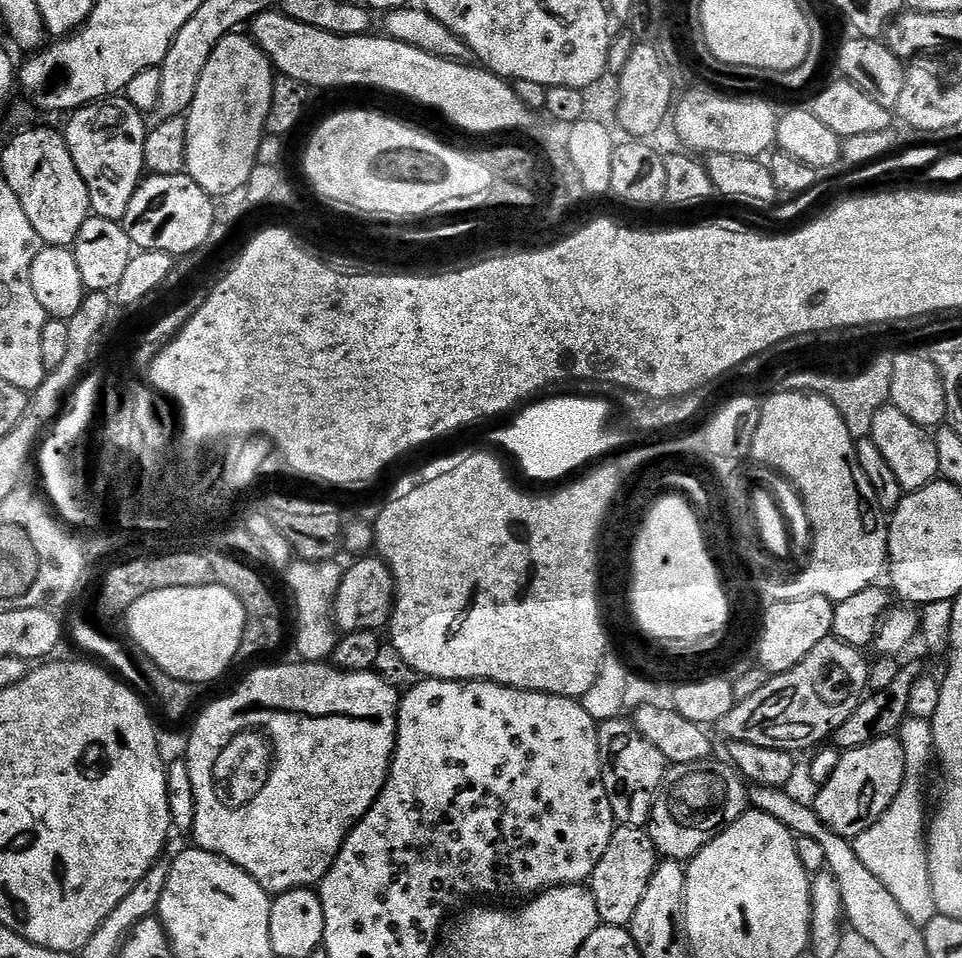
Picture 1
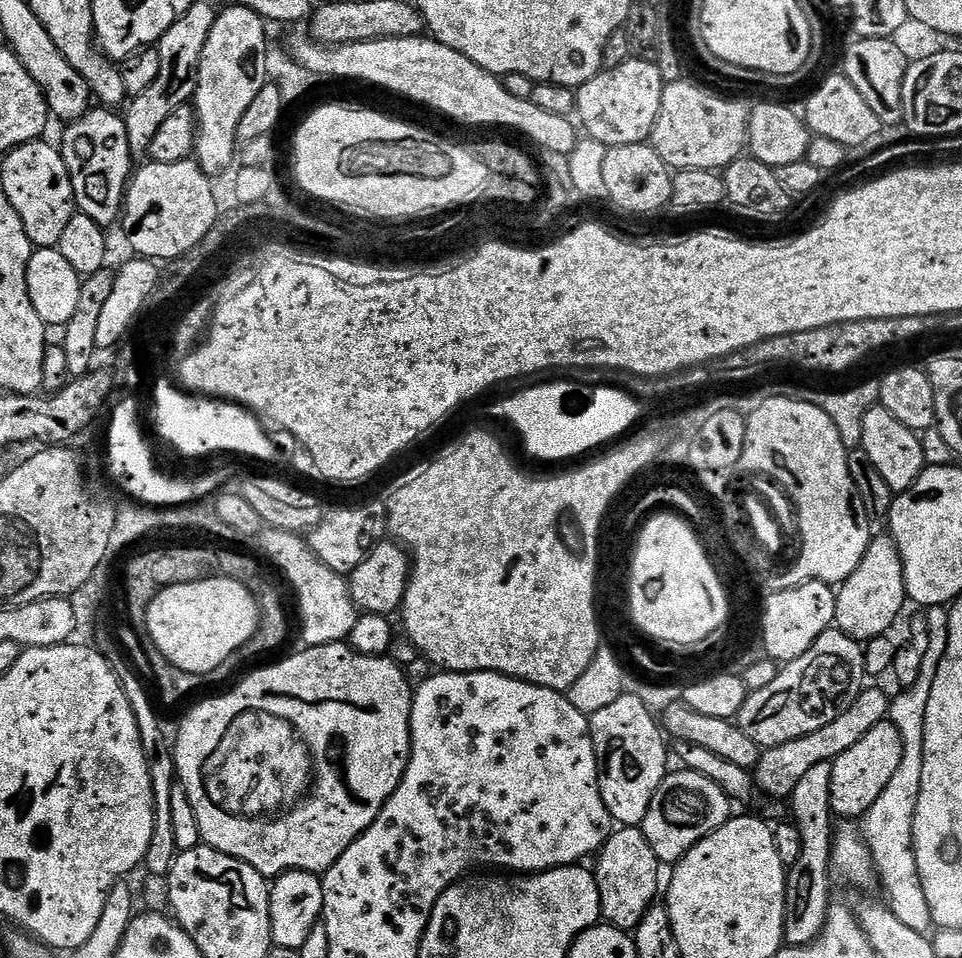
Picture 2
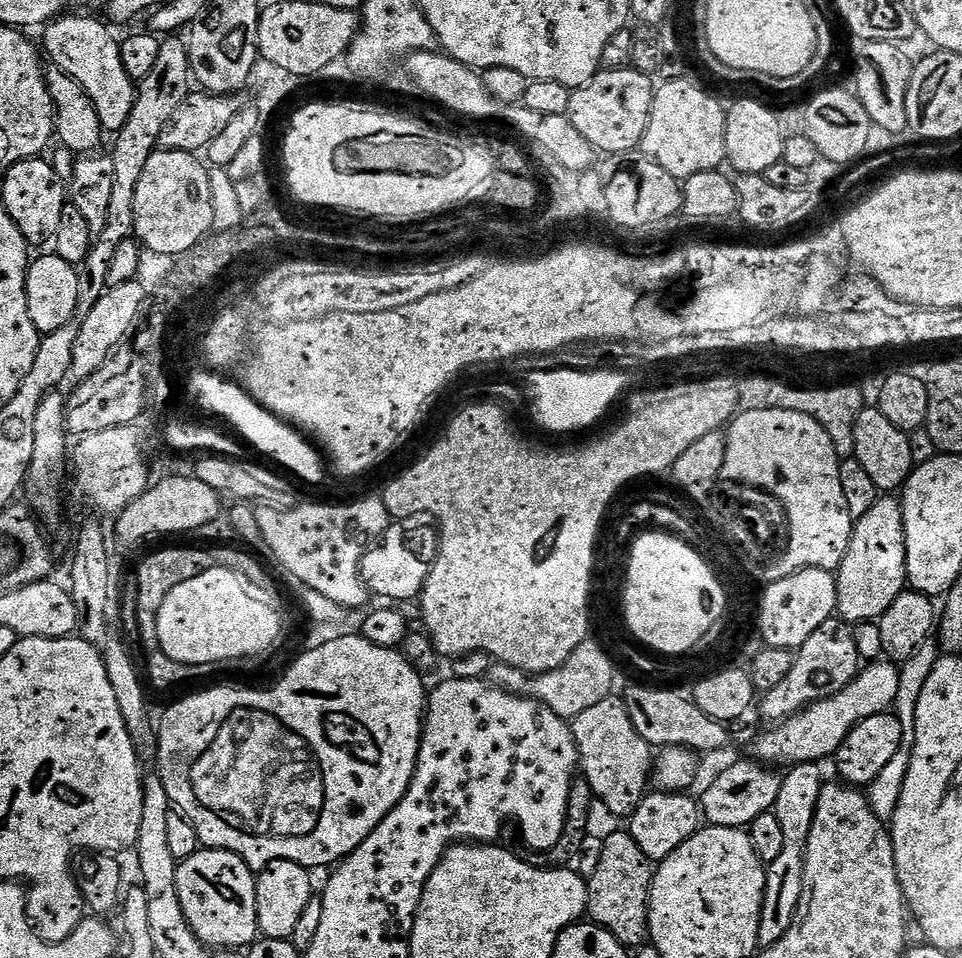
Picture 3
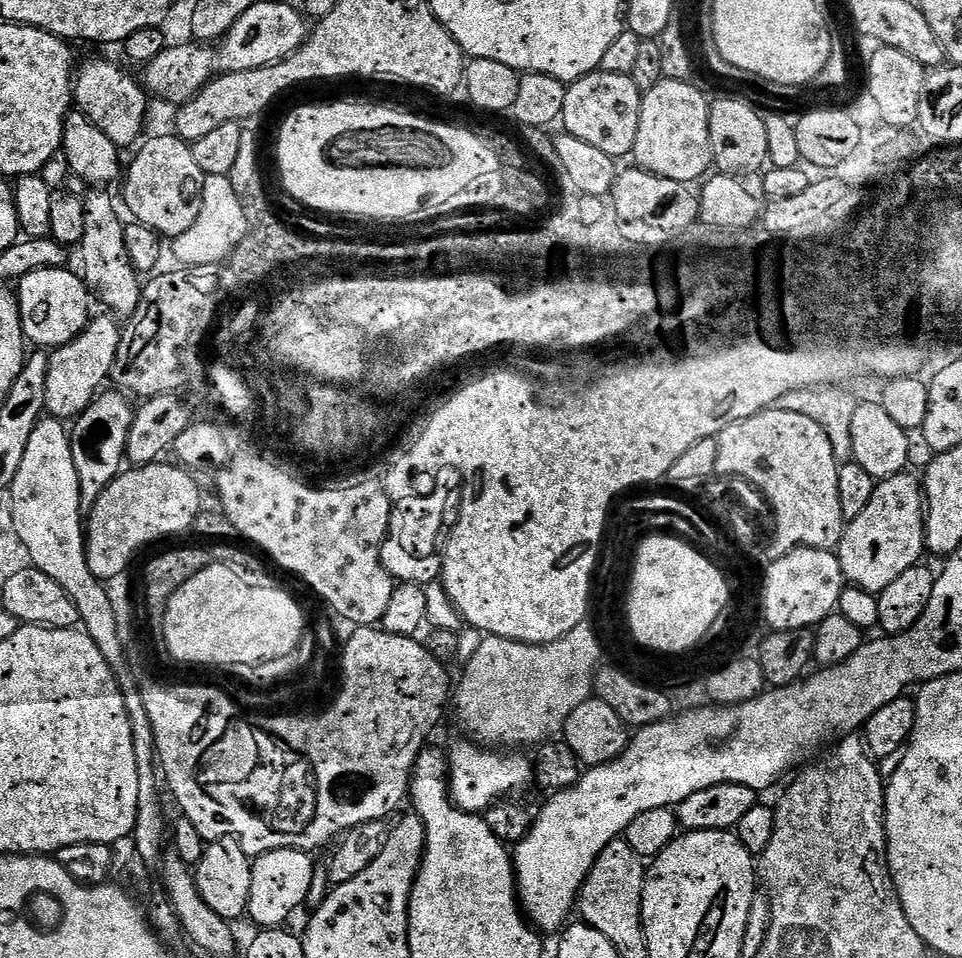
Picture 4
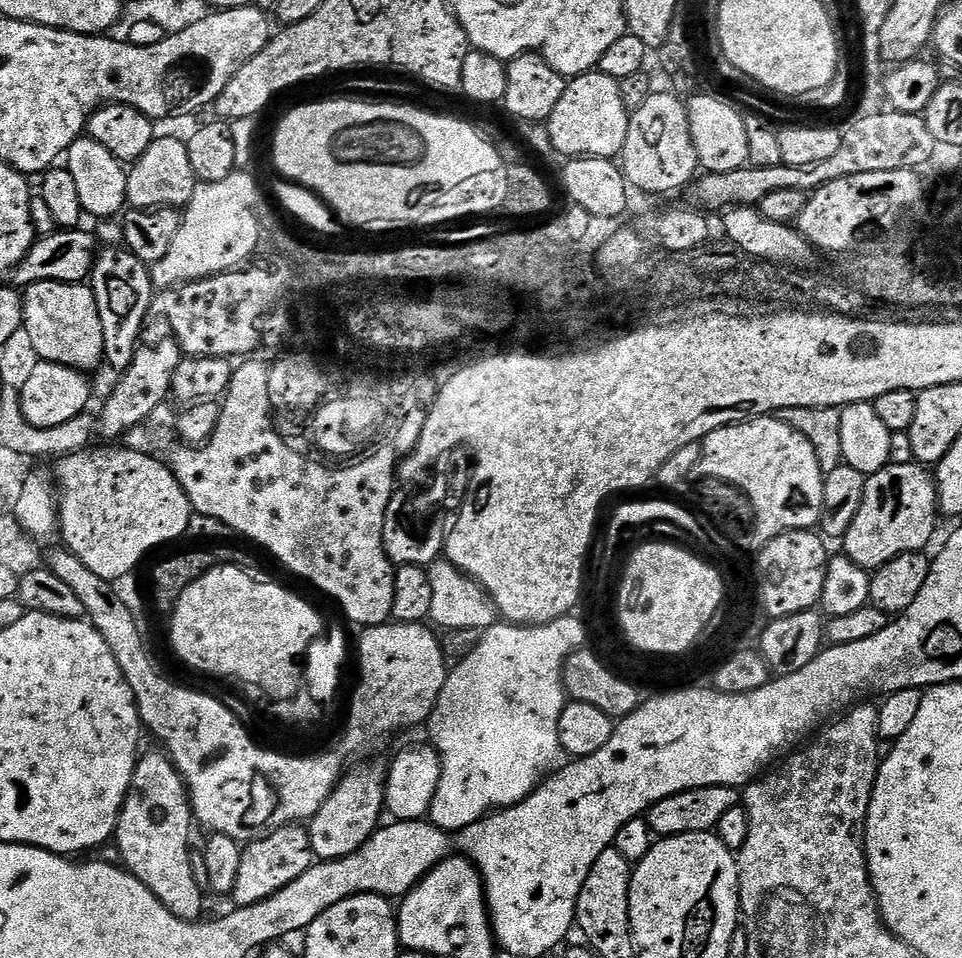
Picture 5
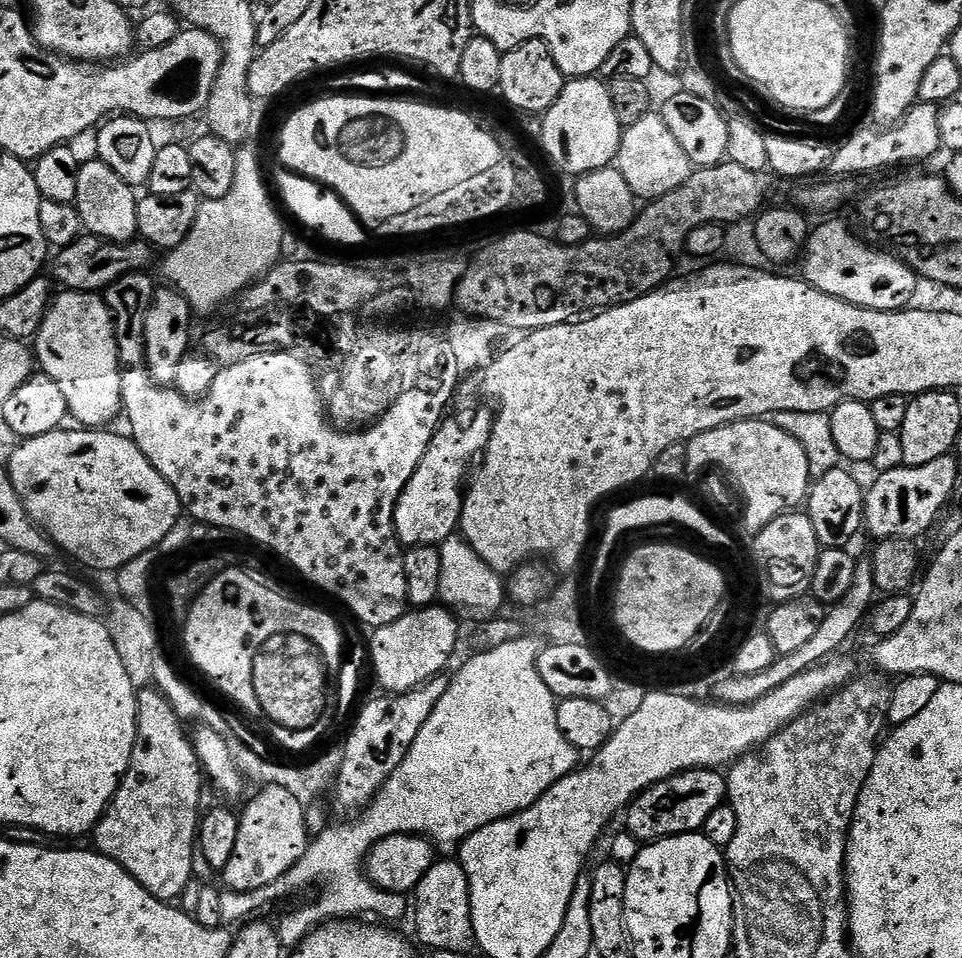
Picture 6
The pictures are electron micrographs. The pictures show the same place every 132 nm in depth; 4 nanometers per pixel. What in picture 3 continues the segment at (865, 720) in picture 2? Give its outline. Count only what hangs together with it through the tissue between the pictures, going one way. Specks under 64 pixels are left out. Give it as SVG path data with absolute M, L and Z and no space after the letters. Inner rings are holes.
M751 759L736 760L729 768L722 769L709 782L704 796L699 797L703 819L711 827L747 829L754 818L758 818L758 814L766 814L775 809L781 773L775 767L765 766L759 759Z

